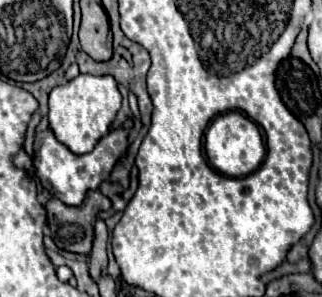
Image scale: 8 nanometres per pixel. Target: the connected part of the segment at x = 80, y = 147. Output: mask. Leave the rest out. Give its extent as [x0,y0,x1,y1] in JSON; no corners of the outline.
[49,74,121,154]

